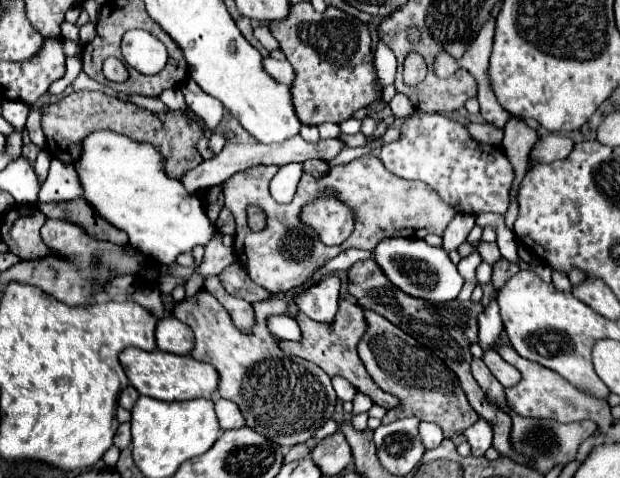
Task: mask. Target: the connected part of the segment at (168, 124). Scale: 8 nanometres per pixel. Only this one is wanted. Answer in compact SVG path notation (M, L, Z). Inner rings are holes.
M75 91L65 95L61 101L53 105L45 105L41 109L41 127L47 137L47 151L67 165L73 165L79 159L79 143L91 131L99 129L109 129L139 141L153 143L165 157L167 173L171 173L175 179L181 179L187 171L195 169L203 161L197 151L197 141L203 137L205 129L195 113L191 111L151 113L147 109L133 105L123 97L111 97L101 91Z

